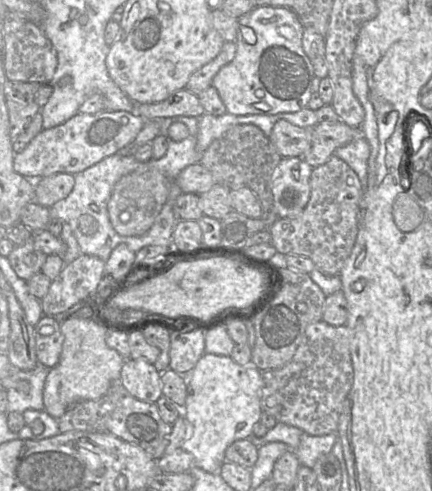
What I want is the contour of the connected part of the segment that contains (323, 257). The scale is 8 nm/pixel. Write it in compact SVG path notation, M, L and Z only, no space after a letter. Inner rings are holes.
M334 154L329 160L312 169L310 198L304 210L295 217L278 218L270 227L272 246L282 255L305 256L313 261L315 268L328 276L336 276L350 256L358 234L359 204L363 186L356 172Z

